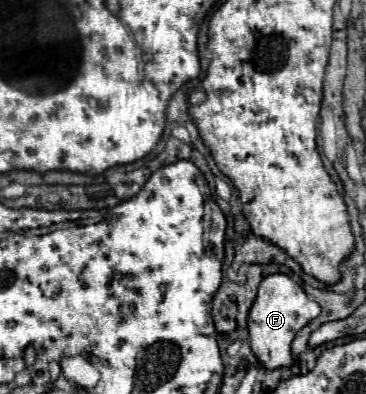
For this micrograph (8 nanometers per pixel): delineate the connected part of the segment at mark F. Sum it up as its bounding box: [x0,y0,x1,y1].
[247,275,321,369]

